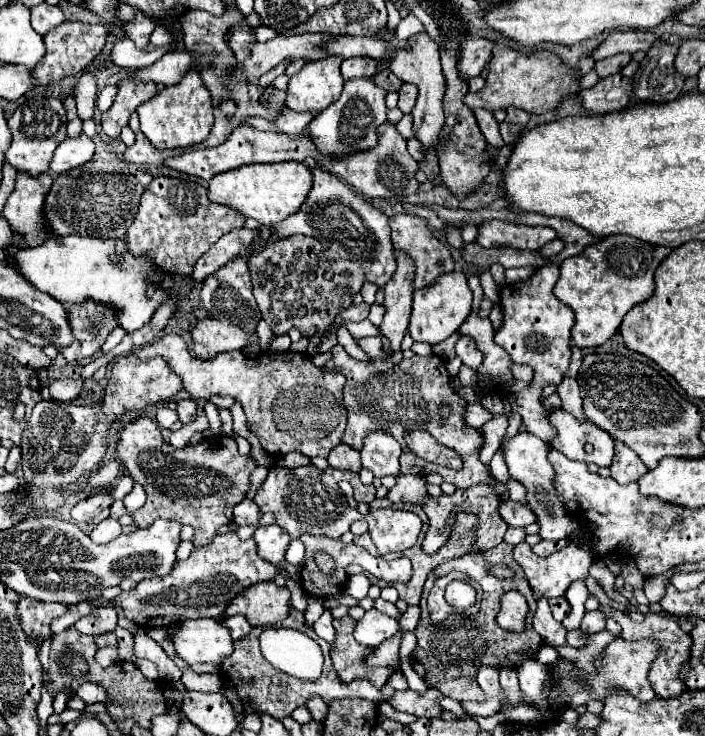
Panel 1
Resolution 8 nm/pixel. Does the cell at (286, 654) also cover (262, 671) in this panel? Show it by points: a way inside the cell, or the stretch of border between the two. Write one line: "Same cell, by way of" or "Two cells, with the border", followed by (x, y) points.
Two cells, with the border (265, 627), (260, 636), (260, 648), (266, 661), (274, 665), (282, 673), (298, 677), (299, 679), (315, 680), (318, 678)

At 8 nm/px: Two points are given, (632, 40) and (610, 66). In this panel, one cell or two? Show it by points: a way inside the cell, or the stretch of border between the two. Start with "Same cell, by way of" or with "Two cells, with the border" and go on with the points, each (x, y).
Two cells, with the border (595, 61), (606, 59), (607, 57), (618, 55), (619, 53), (632, 54)

